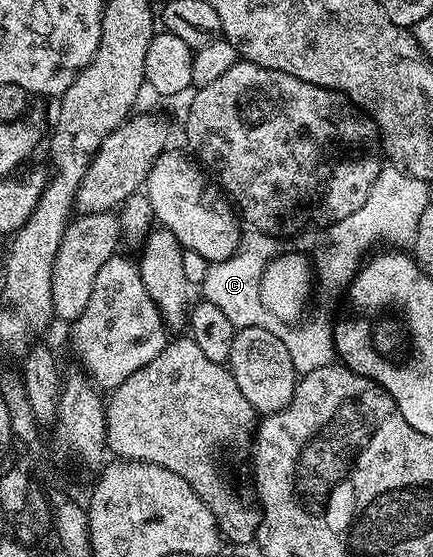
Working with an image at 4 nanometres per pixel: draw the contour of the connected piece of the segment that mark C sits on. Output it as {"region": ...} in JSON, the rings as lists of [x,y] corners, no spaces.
{"region":[[[246,231],[238,240],[236,251],[231,257],[222,261],[211,262],[202,279],[201,296],[218,307],[231,319],[235,328],[246,328],[255,322],[252,308],[259,306],[260,281],[268,262],[276,257],[277,238],[257,231]]]}

